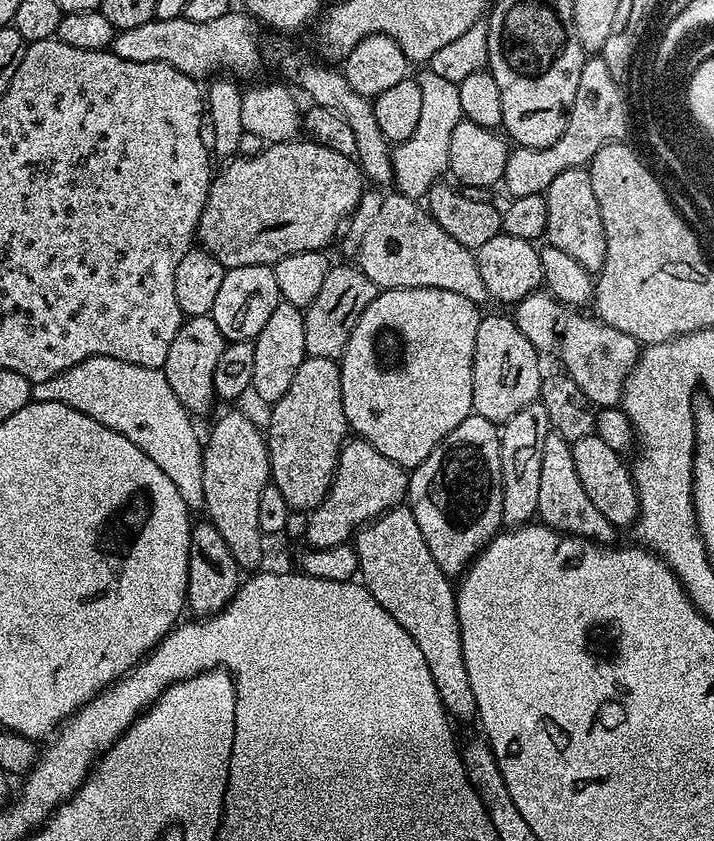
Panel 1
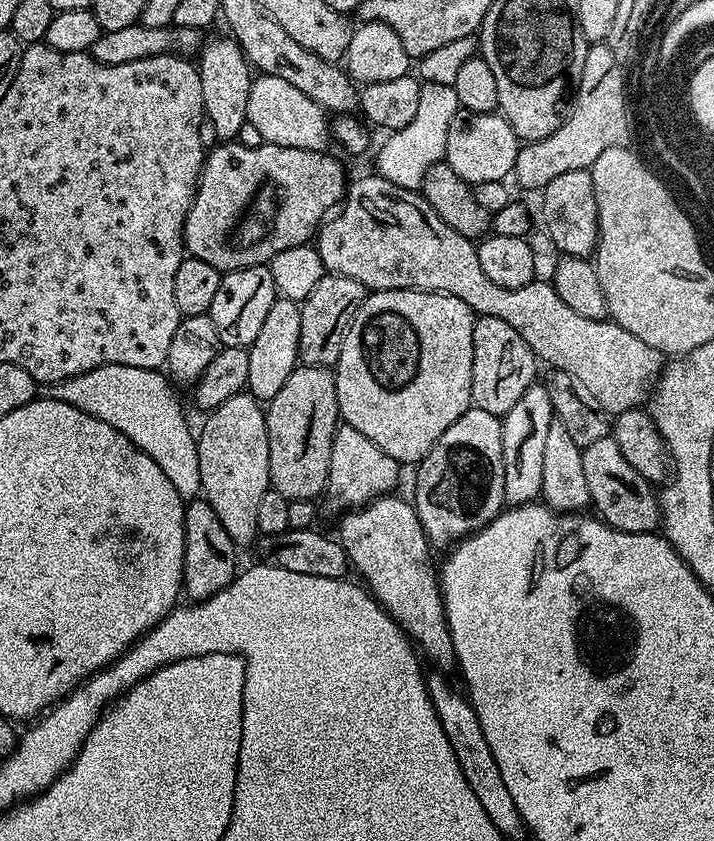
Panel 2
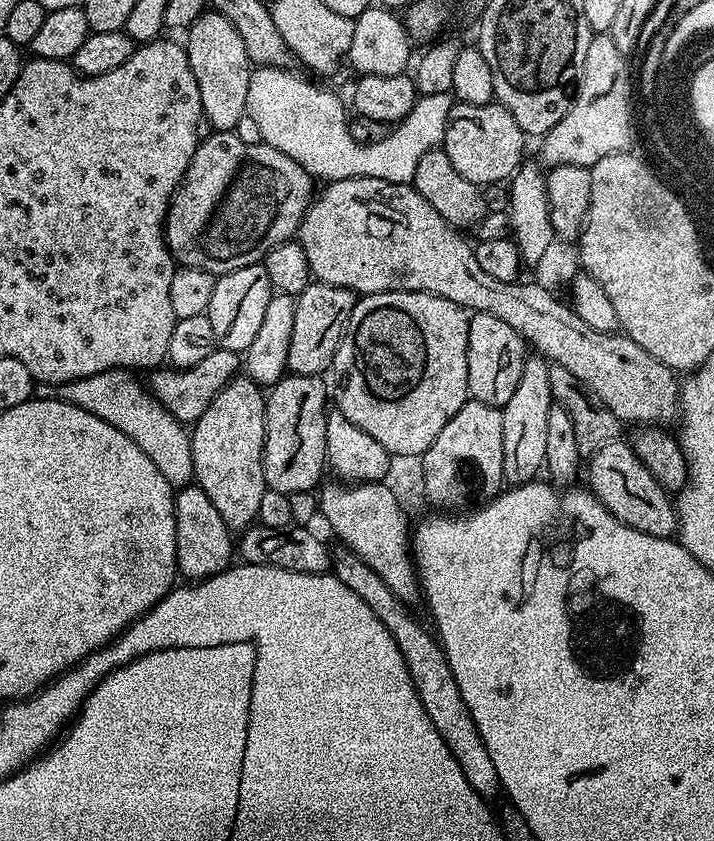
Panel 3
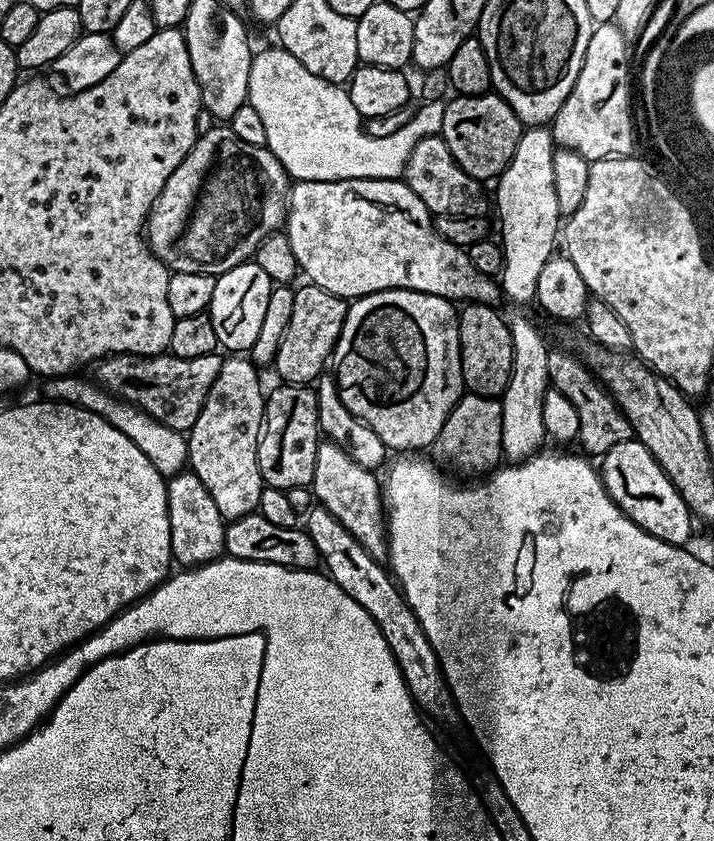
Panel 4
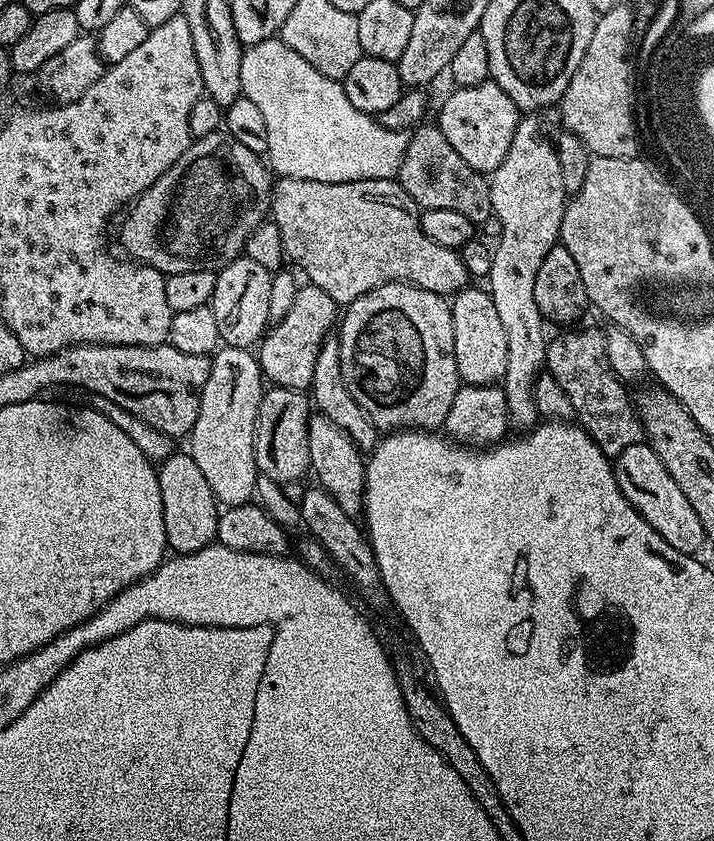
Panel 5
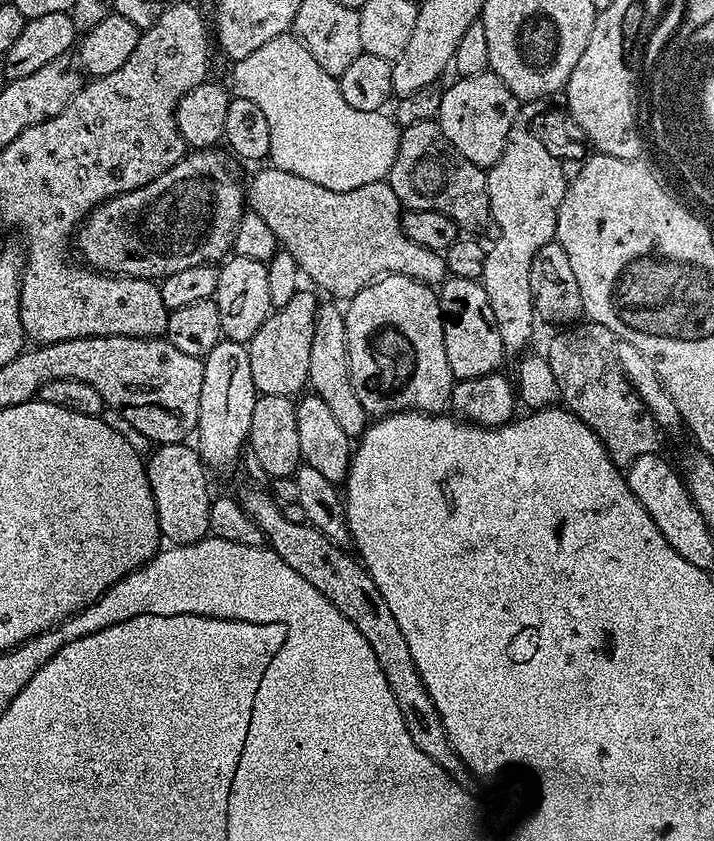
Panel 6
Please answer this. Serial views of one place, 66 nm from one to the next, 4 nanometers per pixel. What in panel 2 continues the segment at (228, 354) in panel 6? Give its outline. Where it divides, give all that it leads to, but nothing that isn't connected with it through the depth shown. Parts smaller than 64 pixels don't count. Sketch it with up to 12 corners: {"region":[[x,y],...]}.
{"region":[[243,392],[196,436],[203,499],[237,546],[270,491],[261,403]]}

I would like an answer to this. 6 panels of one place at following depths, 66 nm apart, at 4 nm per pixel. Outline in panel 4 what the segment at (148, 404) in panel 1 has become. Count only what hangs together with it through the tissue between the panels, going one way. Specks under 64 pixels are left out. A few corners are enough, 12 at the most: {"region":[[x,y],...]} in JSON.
{"region":[[80,374],[39,395],[122,430],[166,478],[188,468],[188,437]]}

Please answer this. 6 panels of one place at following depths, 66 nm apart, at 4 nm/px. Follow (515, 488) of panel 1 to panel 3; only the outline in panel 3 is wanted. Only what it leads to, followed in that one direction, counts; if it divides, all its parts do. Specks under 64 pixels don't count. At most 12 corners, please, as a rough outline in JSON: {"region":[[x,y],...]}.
{"region":[[532,354],[502,409],[504,478],[544,468],[554,403],[549,361]]}

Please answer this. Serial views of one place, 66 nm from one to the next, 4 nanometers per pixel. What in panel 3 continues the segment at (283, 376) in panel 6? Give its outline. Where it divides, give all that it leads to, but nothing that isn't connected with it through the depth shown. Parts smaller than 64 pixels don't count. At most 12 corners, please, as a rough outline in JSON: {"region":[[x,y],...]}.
{"region":[[310,282],[296,297],[288,372],[332,366],[358,296]]}

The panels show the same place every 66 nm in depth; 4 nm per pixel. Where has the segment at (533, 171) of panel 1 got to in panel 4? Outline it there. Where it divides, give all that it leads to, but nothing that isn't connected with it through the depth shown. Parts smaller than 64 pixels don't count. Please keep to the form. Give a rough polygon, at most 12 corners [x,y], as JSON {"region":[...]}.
{"region":[[593,27],[586,58],[550,122],[589,162],[633,155],[630,46]]}

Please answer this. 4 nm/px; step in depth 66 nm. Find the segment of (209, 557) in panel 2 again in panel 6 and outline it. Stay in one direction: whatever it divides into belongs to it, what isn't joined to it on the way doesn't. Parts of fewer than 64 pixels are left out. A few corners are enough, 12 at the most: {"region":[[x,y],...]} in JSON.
{"region":[[191,443],[146,460],[161,537],[209,535],[209,469]]}

